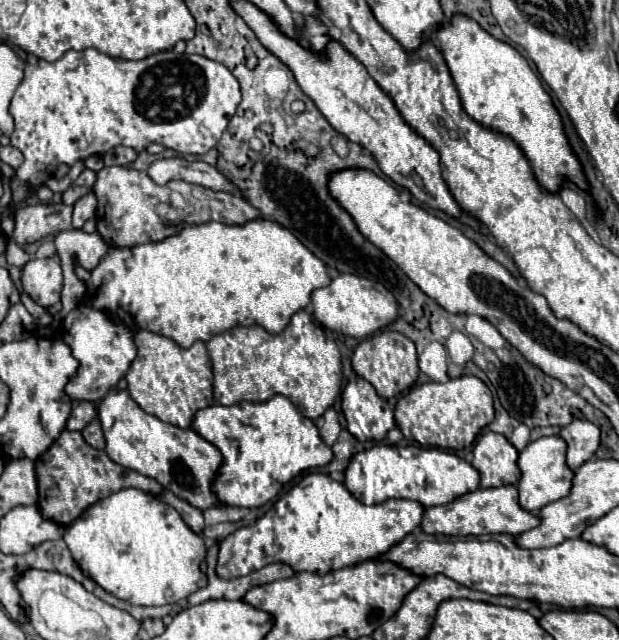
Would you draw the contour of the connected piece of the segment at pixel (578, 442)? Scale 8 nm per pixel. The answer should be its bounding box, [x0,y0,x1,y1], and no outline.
[559,419,599,471]

